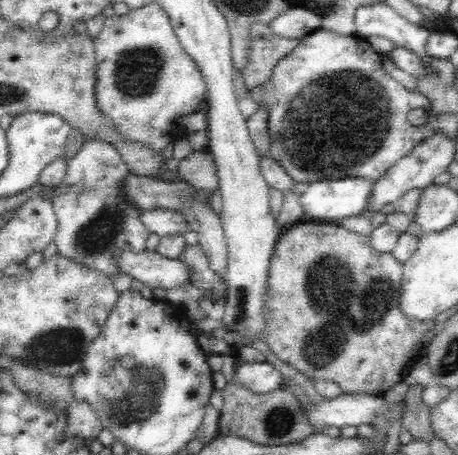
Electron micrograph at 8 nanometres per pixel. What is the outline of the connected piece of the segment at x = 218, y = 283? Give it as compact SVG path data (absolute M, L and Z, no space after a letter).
M199 244L185 246L178 259L187 267L190 284L201 291L202 298L212 303L227 298L226 279L209 267L207 255Z

